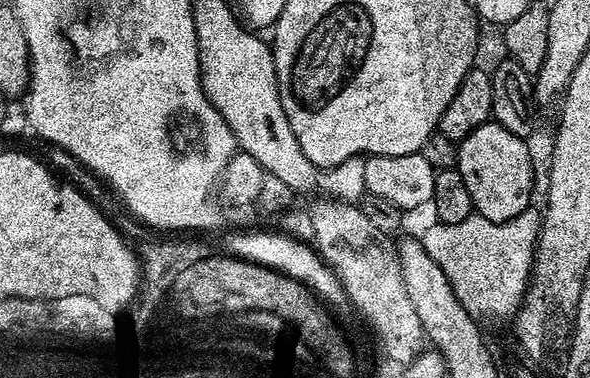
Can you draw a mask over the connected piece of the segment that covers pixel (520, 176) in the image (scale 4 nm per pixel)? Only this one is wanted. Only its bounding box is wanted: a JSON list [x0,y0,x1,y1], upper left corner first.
[455,121,533,223]

